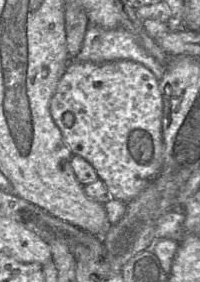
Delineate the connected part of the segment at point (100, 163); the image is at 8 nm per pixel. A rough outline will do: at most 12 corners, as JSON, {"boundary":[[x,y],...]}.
{"boundary":[[71,60],[49,104],[112,198],[161,170],[159,81]]}

